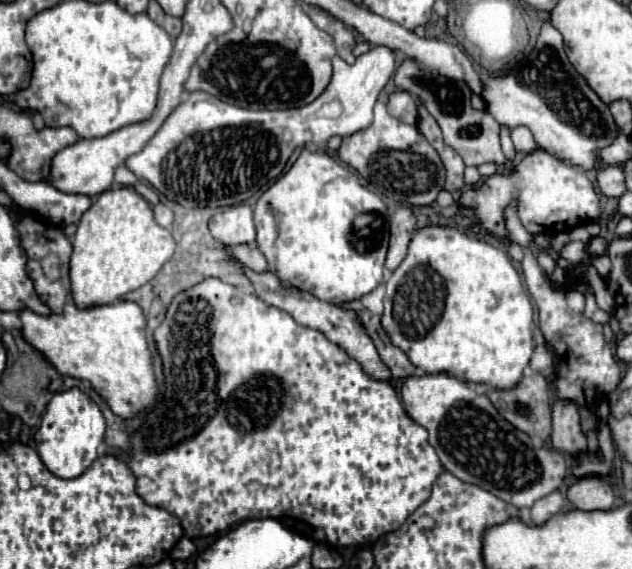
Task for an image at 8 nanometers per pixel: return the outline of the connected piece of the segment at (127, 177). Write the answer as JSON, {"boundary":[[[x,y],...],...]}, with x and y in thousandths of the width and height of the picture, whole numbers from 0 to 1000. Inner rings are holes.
{"boundary":[[[191,290],[188,297],[185,297],[185,304],[182,304],[182,322],[188,322],[188,325],[210,325],[217,318],[217,311],[198,293],[198,290]]]}

